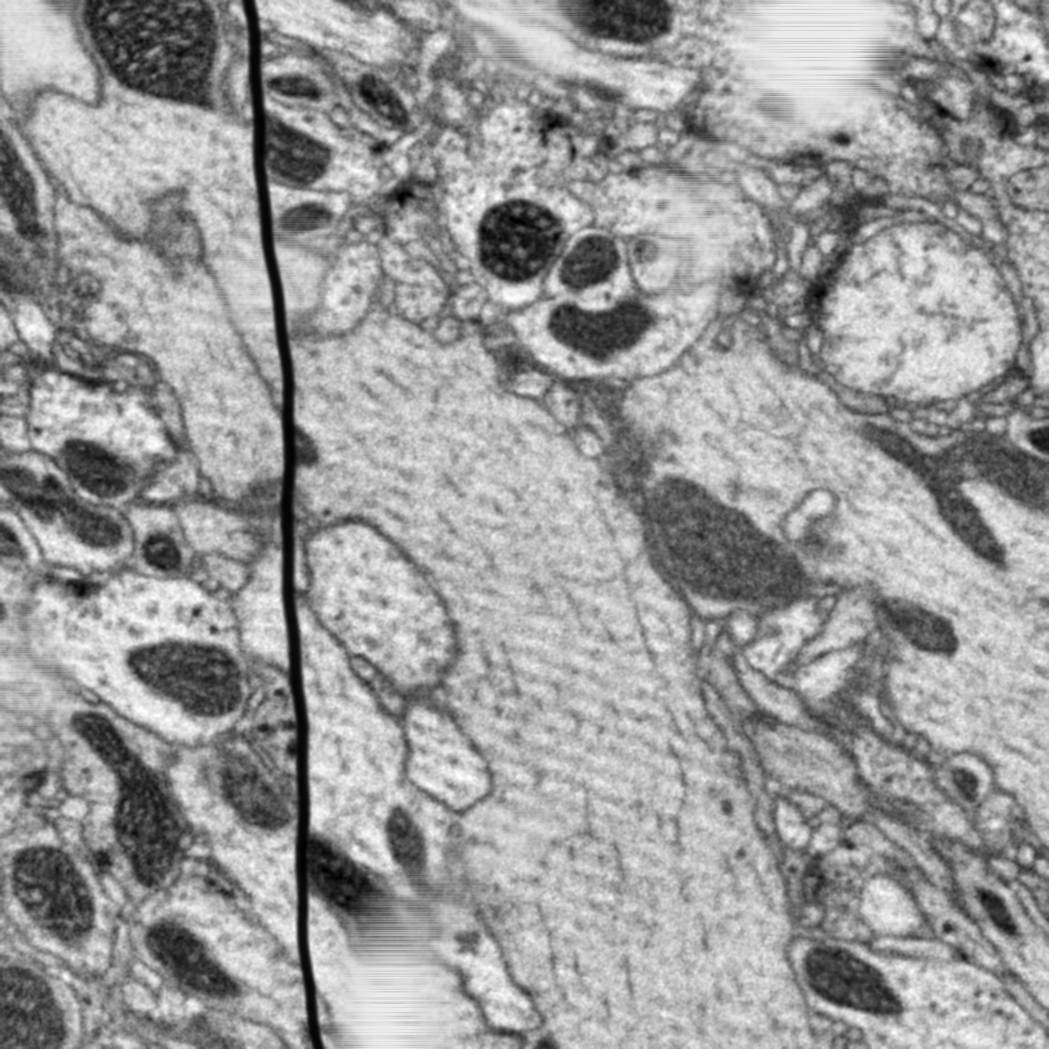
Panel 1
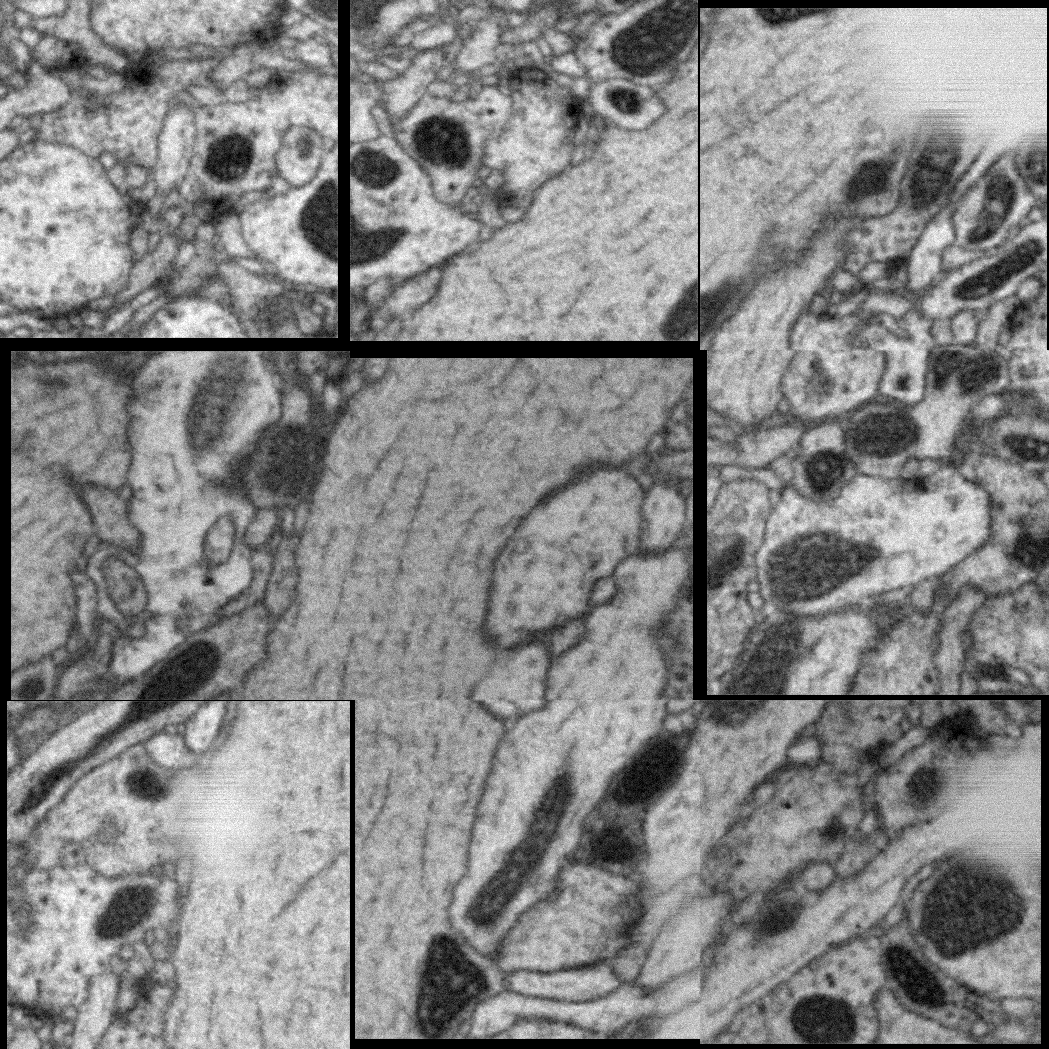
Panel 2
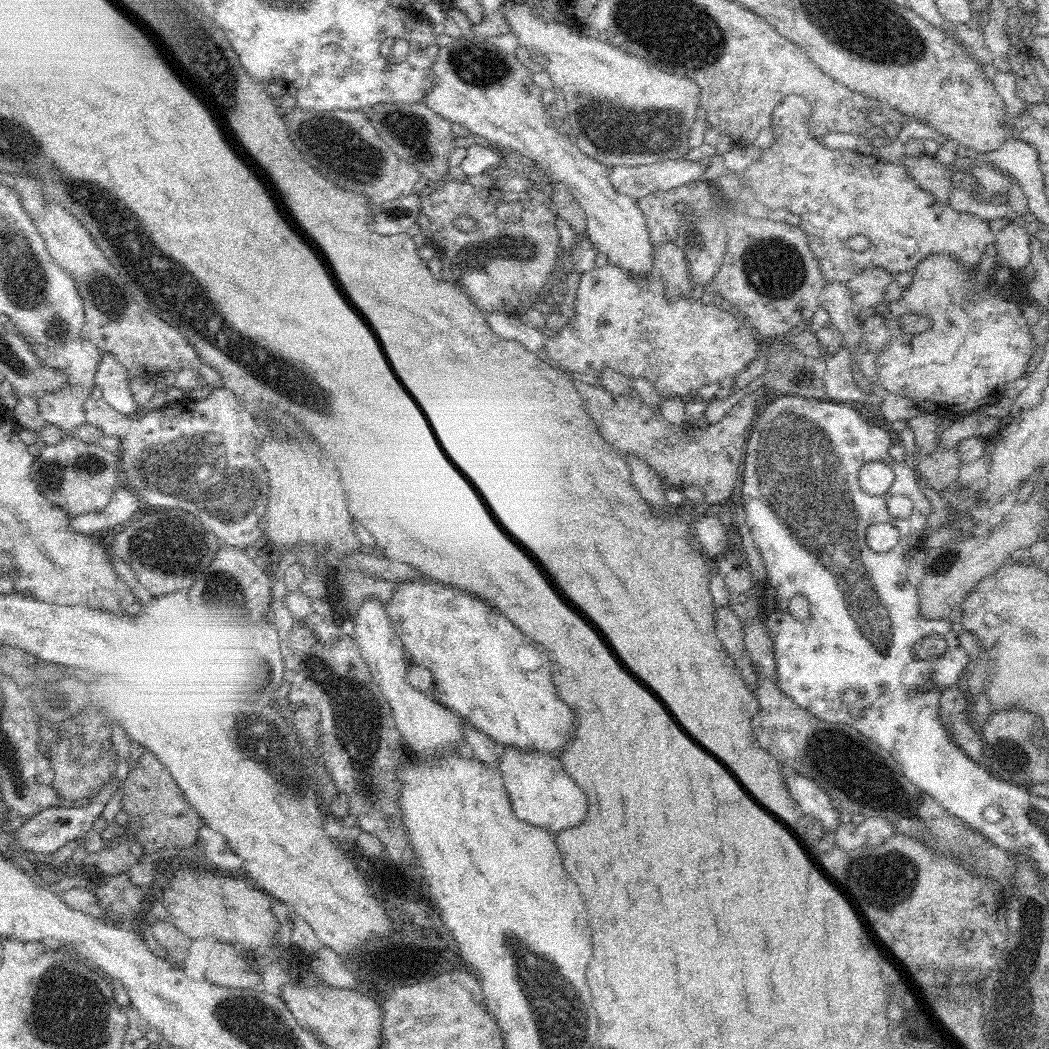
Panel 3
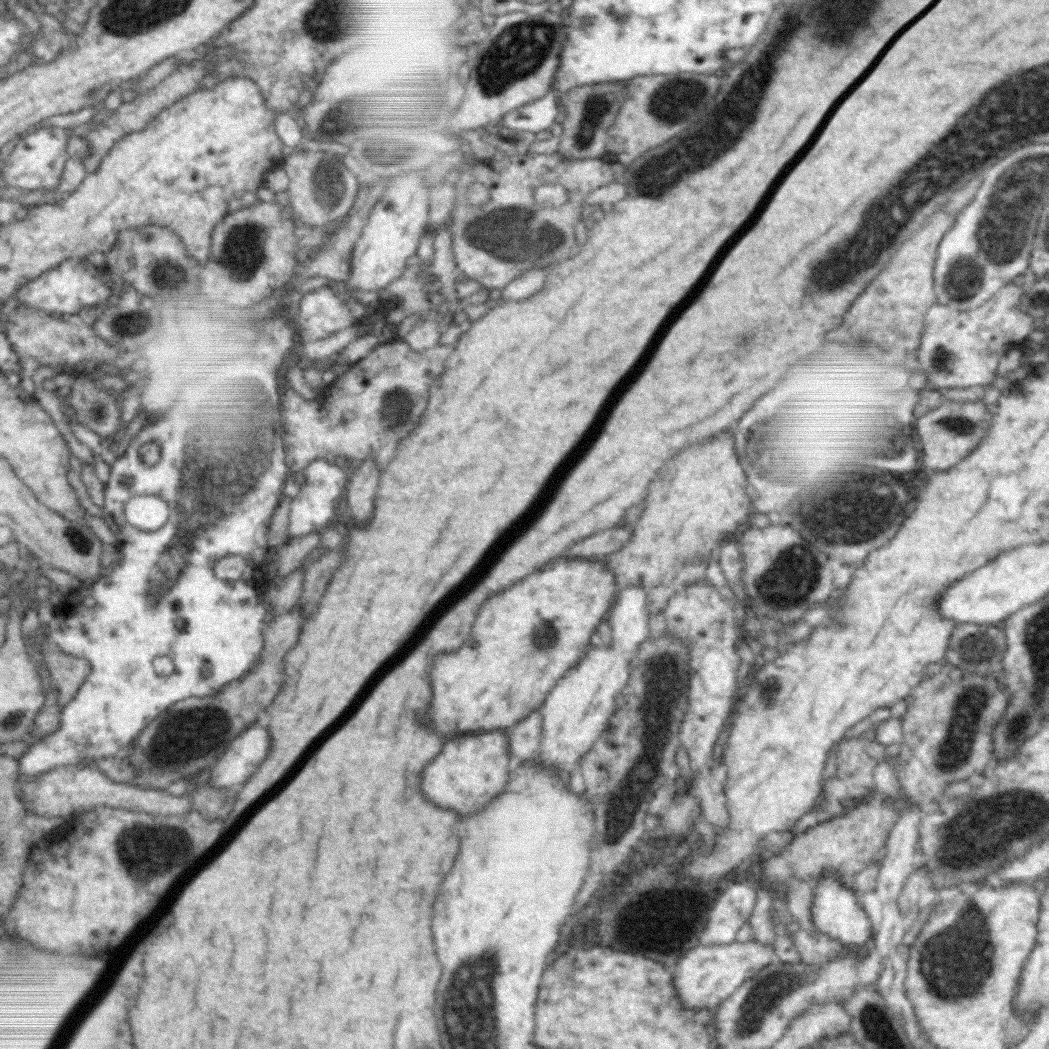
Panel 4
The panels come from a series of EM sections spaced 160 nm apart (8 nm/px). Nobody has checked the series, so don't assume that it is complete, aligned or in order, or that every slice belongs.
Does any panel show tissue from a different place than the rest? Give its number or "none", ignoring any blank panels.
none

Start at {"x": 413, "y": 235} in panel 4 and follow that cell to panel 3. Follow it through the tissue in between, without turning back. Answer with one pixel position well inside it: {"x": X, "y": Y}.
{"x": 475, "y": 84}

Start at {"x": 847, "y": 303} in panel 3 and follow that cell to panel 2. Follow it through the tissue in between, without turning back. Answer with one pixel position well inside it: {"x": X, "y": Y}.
{"x": 176, "y": 143}

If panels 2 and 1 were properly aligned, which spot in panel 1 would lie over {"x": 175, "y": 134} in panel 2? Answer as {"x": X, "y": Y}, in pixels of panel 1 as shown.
{"x": 779, "y": 226}

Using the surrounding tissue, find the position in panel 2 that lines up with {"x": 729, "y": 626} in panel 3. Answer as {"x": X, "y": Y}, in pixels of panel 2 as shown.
{"x": 302, "y": 527}

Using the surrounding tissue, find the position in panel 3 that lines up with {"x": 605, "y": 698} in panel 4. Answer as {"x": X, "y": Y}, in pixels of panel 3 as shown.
{"x": 415, "y": 735}

